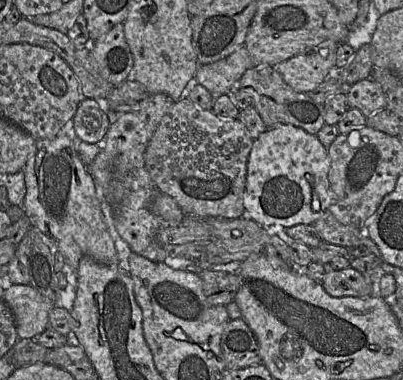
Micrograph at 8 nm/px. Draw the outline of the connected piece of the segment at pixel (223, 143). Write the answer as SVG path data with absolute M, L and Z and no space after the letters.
M184 96L164 115L148 143L145 166L157 191L173 198L187 217L240 218L245 212L243 195L252 144L253 139L240 121L221 119Z

